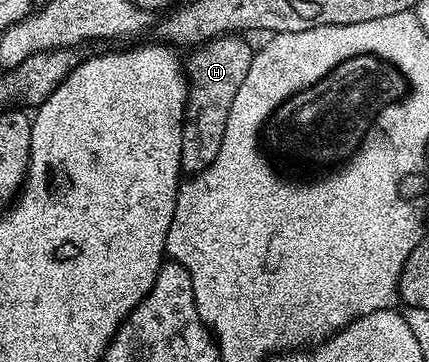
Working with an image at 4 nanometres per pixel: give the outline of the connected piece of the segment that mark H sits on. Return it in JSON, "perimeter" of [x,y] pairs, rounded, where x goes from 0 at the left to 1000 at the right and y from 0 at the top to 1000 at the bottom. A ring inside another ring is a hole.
{"perimeter":[[[552,94],[499,99],[494,110],[452,130],[441,166],[436,155],[429,169],[431,215],[441,235],[431,340],[422,348],[422,381],[429,390],[424,456],[431,475],[471,475],[510,425],[520,367],[529,359],[529,315],[538,315],[538,282],[548,282],[548,257],[557,251],[557,238],[566,238],[576,193],[594,182],[590,133],[571,110],[578,108]]]}

